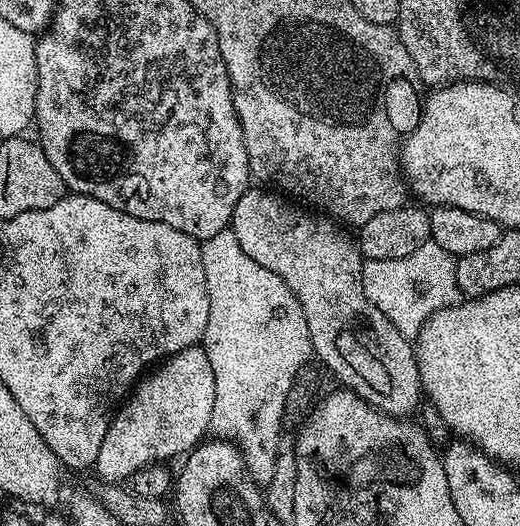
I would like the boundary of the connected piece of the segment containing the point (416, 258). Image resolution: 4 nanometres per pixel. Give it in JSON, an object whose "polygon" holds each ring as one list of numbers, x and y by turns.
{"polygon":[[432,241,401,260,364,261,365,296,369,296,373,308,381,311,393,324,393,328,401,332,401,336,414,340,438,310,449,308,460,301,455,263,454,257,448,256]]}

